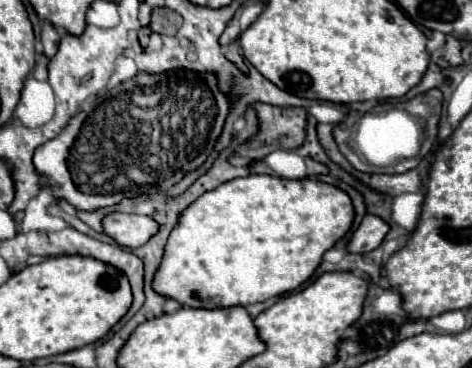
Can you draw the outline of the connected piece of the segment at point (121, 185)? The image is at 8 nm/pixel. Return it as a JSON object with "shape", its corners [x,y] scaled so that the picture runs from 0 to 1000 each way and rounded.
{"shape":[[[358,193],[358,198],[333,204],[333,209],[316,209],[316,215],[299,215],[299,209],[290,204],[286,215],[261,226],[256,242],[252,242],[248,253],[239,253],[235,264],[214,264],[214,269],[201,264],[201,269],[193,274],[189,307],[180,307],[180,302],[163,307],[163,313],[146,329],[146,340],[129,356],[129,367],[125,367],[121,378],[112,378],[112,383],[104,383],[104,389],[78,399],[74,427],[70,427],[70,443],[74,443],[78,465],[87,470],[91,492],[112,508],[112,519],[117,519],[121,535],[142,541],[159,568],[176,568],[176,573],[201,573],[201,568],[210,568],[210,563],[244,557],[244,552],[252,552],[252,546],[256,546],[261,535],[269,535],[269,530],[282,535],[282,530],[294,530],[294,524],[350,519],[350,514],[358,514],[362,503],[371,503],[396,465],[409,465],[409,459],[417,459],[422,448],[430,448],[430,438],[443,427],[443,416],[451,410],[456,383],[460,383],[464,367],[468,367],[468,351],[472,351],[472,334],[477,334],[477,318],[481,318],[481,307],[485,307],[485,285],[489,285],[494,269],[498,269],[498,258],[489,258],[489,264],[481,269],[481,264],[460,242],[460,215],[451,215],[451,204],[417,204],[417,198],[409,198],[409,193]]]}

